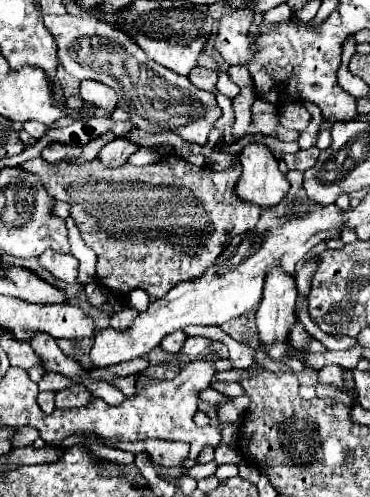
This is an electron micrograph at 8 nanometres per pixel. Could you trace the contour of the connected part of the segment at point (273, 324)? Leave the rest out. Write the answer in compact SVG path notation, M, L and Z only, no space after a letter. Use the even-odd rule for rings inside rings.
M273 269L267 273L265 277L265 289L263 289L263 297L261 297L261 305L257 309L257 329L259 329L259 339L261 345L265 347L267 357L275 359L275 361L283 361L289 369L294 373L304 370L305 366L297 359L289 359L289 351L291 347L287 345L287 333L295 321L295 299L297 299L297 289L295 289L295 279L287 277L283 273L283 269Z

